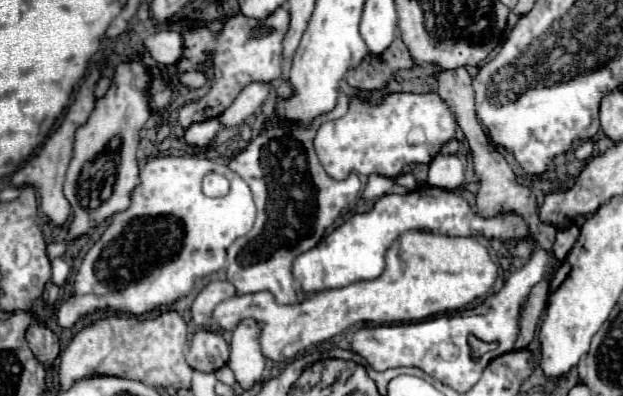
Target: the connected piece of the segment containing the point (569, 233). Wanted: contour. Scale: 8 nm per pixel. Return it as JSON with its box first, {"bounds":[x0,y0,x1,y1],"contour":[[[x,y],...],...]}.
{"bounds":[554,223,578,259],"contour":[[[570,223],[566,229],[560,229],[556,233],[556,241],[554,241],[554,253],[556,253],[556,257],[566,259],[568,251],[574,247],[576,239],[578,239],[578,225],[576,223]]]}

